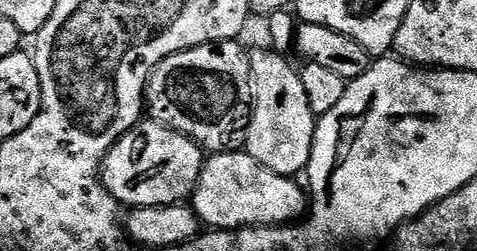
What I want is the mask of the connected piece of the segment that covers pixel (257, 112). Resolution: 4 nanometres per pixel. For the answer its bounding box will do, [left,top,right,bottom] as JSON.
[244,47,315,177]

